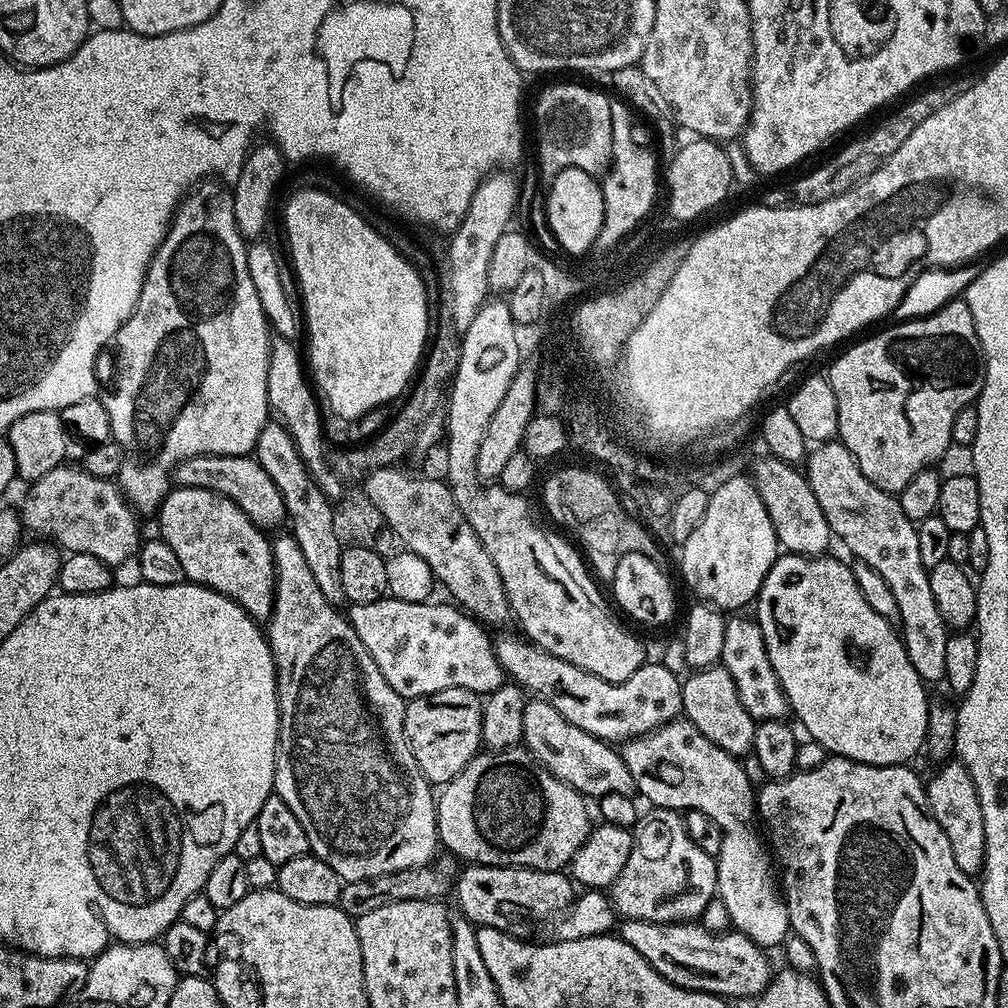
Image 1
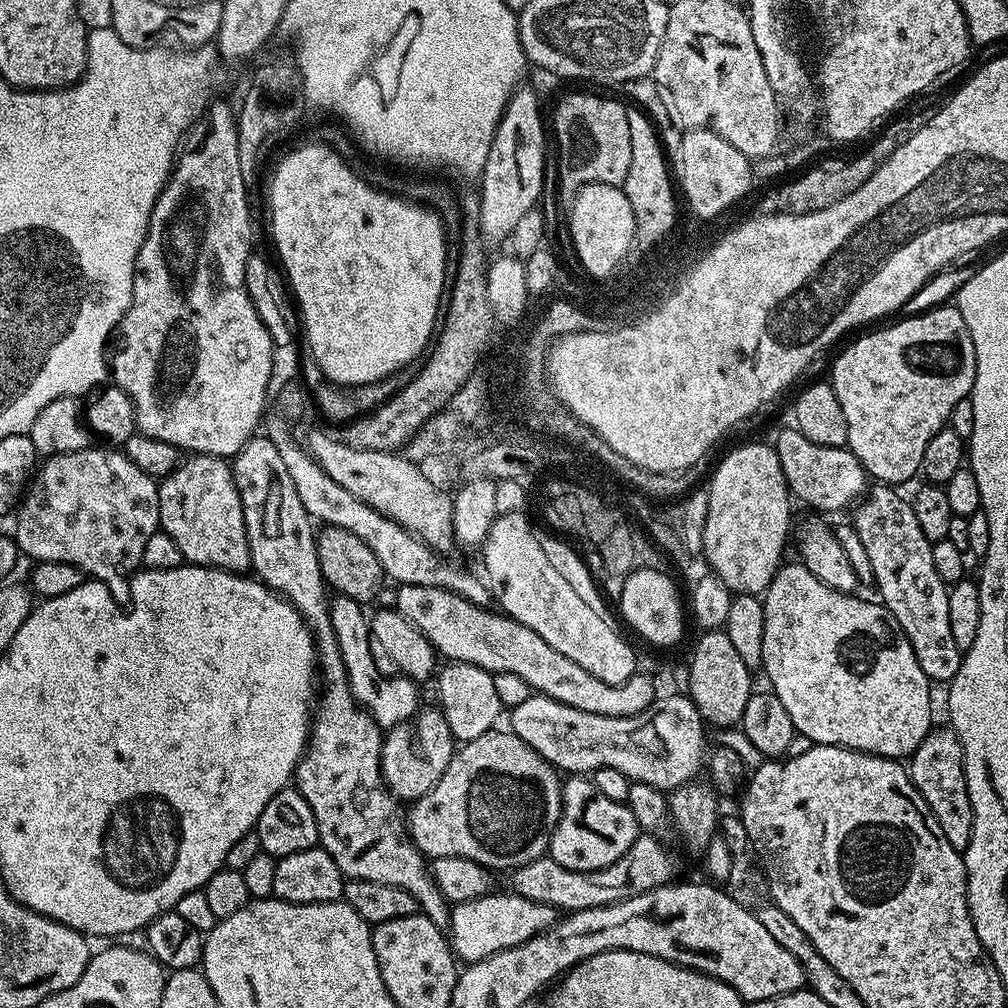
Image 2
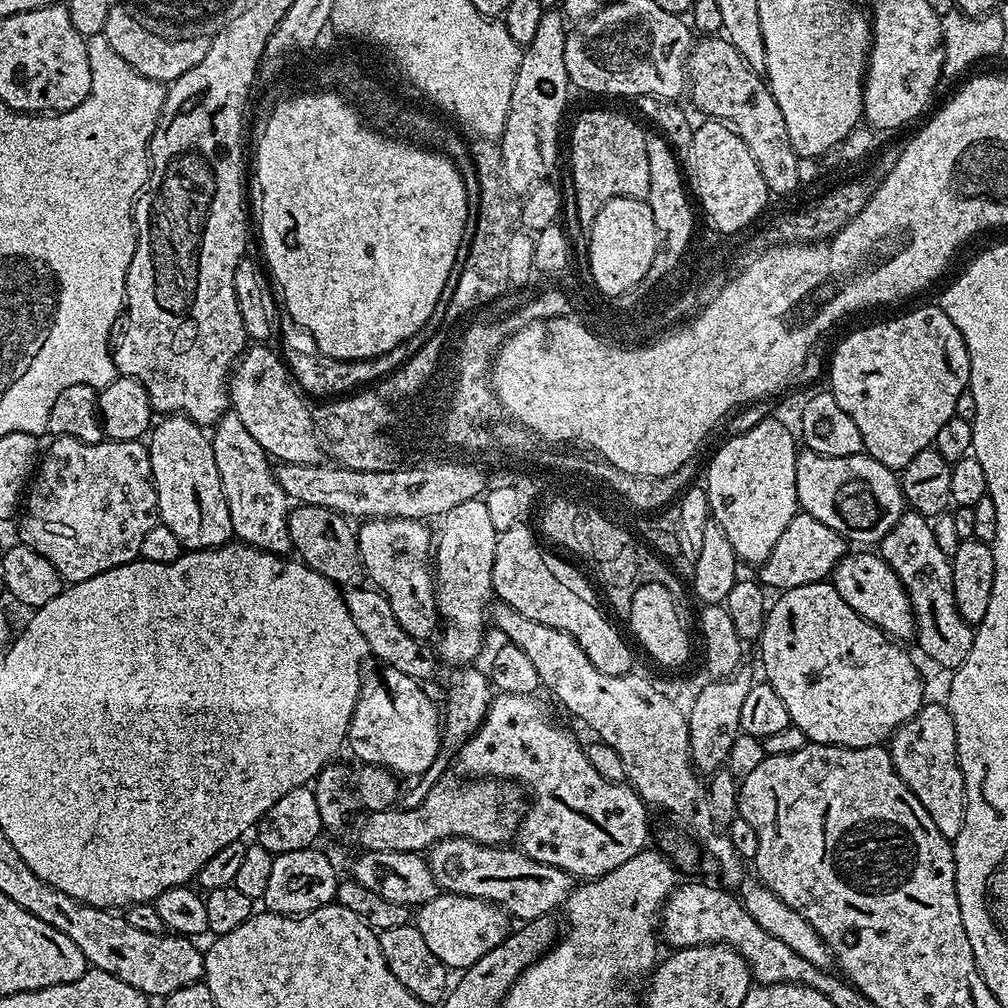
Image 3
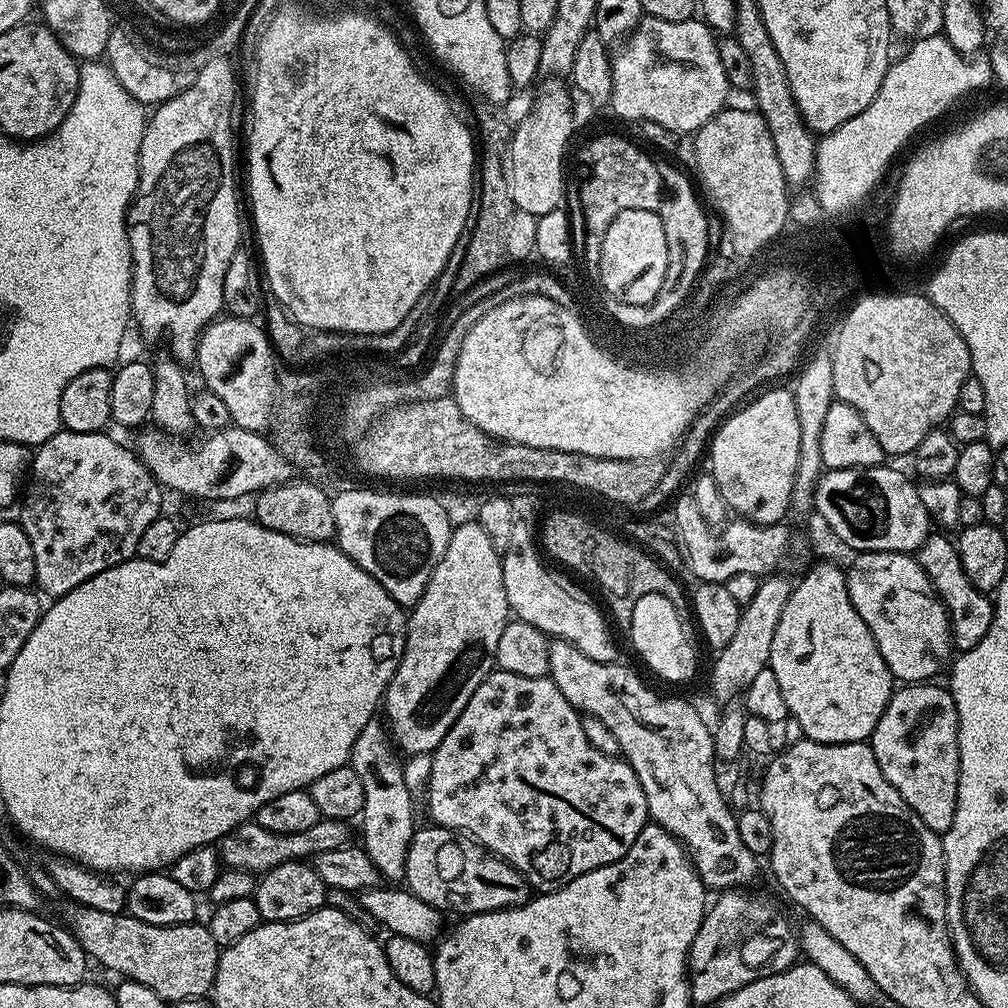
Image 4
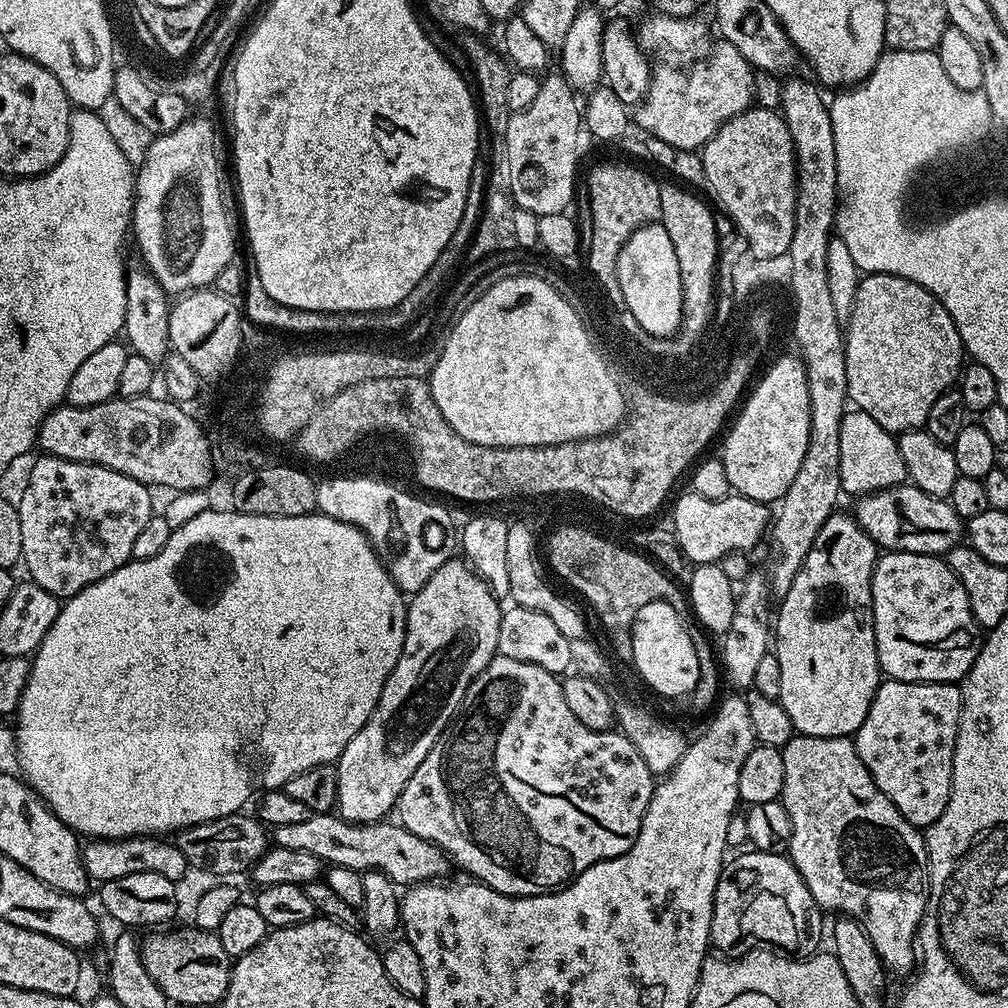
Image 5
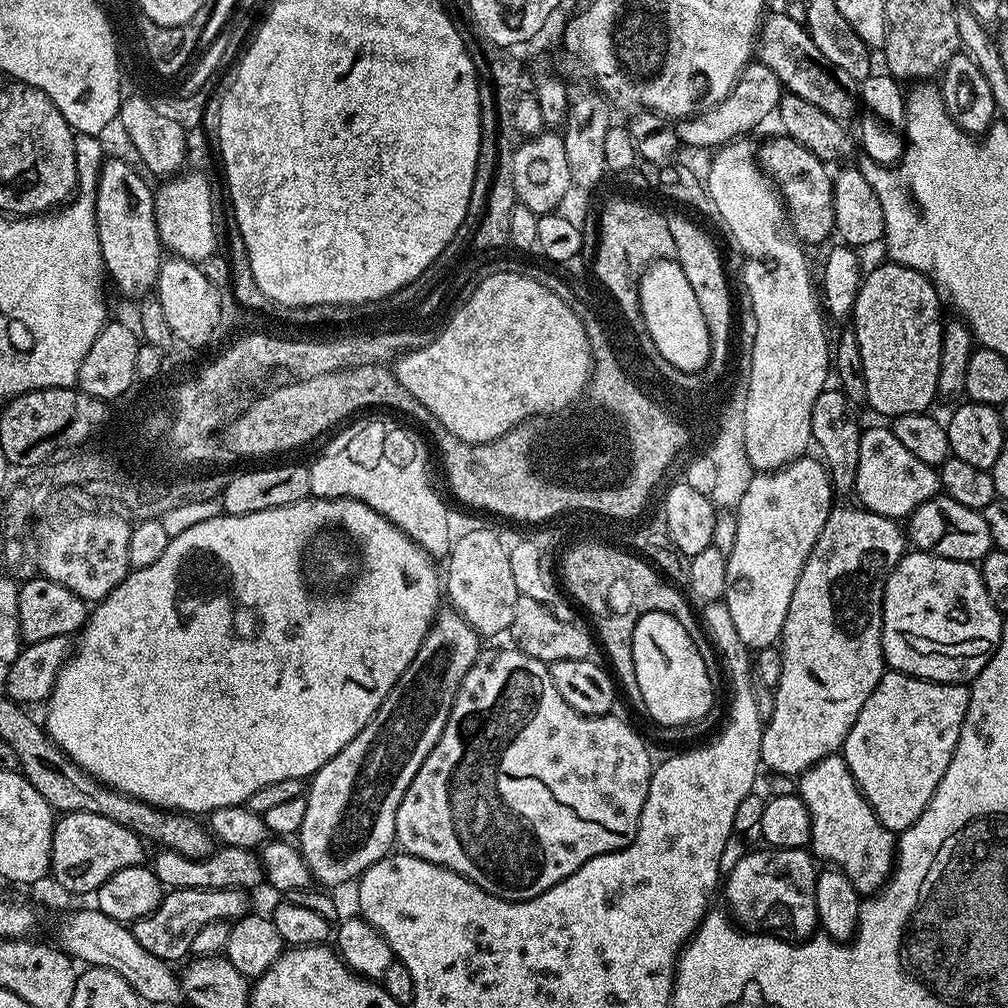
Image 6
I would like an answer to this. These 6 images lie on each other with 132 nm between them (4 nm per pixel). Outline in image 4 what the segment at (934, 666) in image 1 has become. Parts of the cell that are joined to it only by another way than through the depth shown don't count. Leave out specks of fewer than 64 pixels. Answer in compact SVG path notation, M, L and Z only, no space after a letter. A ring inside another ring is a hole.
M930 534L926 542L922 542L922 546L916 549L914 555L922 570L926 570L934 590L940 596L940 601L946 606L948 621L952 627L953 645L960 652L965 652L978 646L978 642L986 638L986 630L990 630L990 622L994 618L994 604L989 593L979 592L974 582L966 578L966 570L962 570L962 562L958 558L955 543L944 536L947 535Z

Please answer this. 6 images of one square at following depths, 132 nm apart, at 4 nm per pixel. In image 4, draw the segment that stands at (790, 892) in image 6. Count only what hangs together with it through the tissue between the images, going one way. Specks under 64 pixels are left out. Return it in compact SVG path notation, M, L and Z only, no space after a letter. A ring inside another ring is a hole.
M724 890L704 913L698 934L688 951L688 991L693 1005L714 1006L723 996L750 986L750 982L773 976L791 968L798 960L798 932L792 924L771 904L760 896L751 896L748 890Z

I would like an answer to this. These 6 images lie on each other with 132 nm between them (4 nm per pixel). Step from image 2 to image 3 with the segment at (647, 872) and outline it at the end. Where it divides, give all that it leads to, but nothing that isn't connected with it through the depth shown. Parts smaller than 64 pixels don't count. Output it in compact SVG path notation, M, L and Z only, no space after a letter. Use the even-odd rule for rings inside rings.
M451 836L439 840L426 853L437 889L454 895L473 896L488 900L503 909L509 917L527 922L555 913L555 908L567 905L574 889L574 877L558 866L546 866L512 846L479 844L470 838Z

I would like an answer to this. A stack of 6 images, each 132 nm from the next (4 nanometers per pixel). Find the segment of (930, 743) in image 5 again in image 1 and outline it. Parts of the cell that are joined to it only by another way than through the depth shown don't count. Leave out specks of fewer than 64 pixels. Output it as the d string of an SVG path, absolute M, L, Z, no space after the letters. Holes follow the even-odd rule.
M959 759L947 761L926 784L926 807L932 817L942 826L942 834L946 834L946 842L950 842L950 850L954 850L954 862L958 862L958 870L967 876L979 877L984 871L986 858L986 822L982 818L982 806L978 798L978 790Z

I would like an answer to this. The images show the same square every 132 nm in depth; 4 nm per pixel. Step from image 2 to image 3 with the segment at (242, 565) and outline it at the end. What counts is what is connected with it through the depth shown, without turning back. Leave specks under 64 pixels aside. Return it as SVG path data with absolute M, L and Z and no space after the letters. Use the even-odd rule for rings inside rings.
M168 414L161 420L164 421L161 424L159 421L151 429L150 439L146 444L154 490L158 494L159 523L178 534L181 549L221 548L233 539L232 523L230 506L226 506L226 494L222 490L222 478L218 474L218 466L214 466L214 450L209 433L183 414Z

